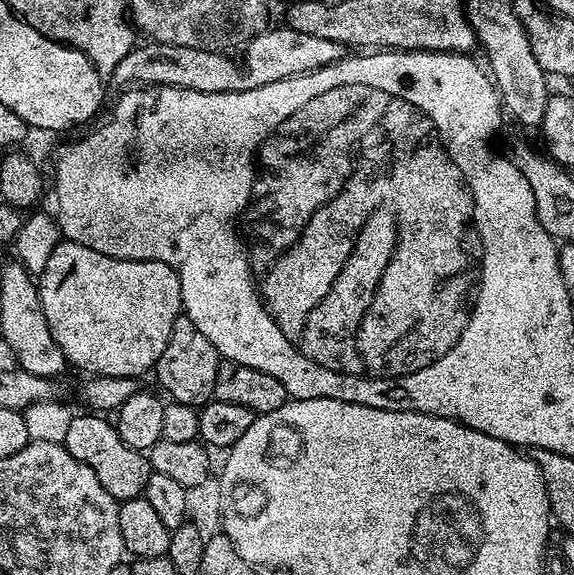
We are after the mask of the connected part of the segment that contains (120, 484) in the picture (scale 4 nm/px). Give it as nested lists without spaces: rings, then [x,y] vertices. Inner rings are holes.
[[[75,414],[72,418],[72,426],[68,426],[68,438],[66,439],[66,449],[72,458],[84,462],[92,474],[96,474],[96,479],[112,498],[119,502],[123,500],[136,500],[145,493],[148,486],[148,478],[151,474],[150,457],[146,452],[138,452],[124,438],[120,438],[117,427],[110,424],[105,415],[86,414],[81,416]]]

